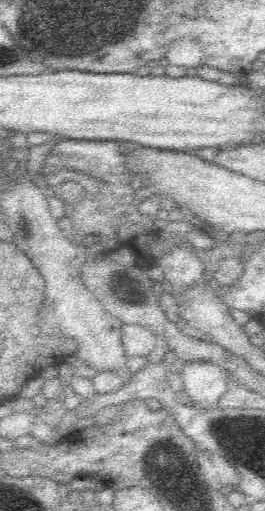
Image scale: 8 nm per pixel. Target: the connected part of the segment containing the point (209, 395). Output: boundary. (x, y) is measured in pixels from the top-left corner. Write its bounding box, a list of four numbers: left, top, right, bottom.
[181,361,230,409]

